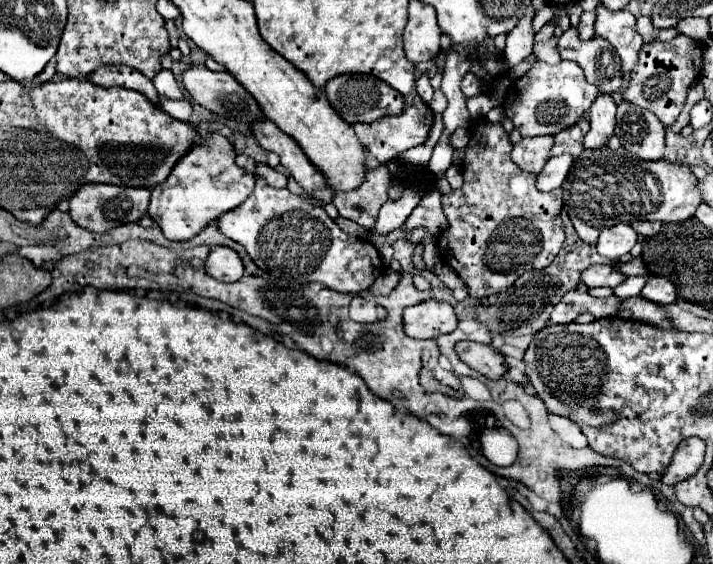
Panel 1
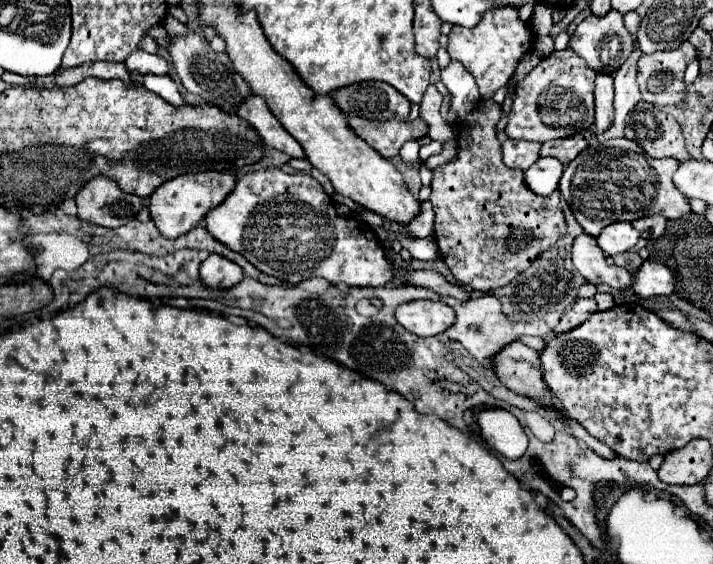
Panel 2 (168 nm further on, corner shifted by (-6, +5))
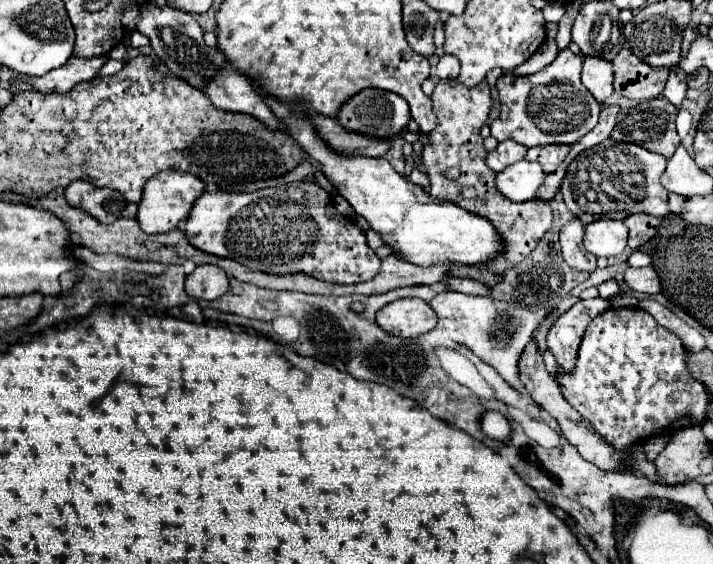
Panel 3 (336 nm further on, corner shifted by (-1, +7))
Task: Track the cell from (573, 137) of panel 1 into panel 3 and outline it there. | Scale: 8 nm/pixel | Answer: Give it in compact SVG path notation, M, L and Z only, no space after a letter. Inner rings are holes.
M550 144L550 146L538 146L538 148L530 148L526 154L526 160L530 162L538 162L544 170L544 174L554 172L566 158L566 154L570 152L570 146L560 146L560 144Z

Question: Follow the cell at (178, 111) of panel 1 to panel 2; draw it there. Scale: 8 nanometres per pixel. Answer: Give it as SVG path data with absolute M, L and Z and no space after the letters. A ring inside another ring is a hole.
M131 72L133 80L139 80L147 90L155 92L157 96L161 96L165 102L173 104L173 106L183 106L185 100L179 94L177 84L173 82L171 76L151 76L151 74L139 74L139 72Z

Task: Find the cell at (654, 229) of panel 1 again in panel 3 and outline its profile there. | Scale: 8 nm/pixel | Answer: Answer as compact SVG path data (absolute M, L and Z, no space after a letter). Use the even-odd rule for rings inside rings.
M632 214L624 220L624 224L630 230L630 238L628 238L628 246L632 250L636 250L638 246L642 246L644 242L648 242L650 238L654 238L658 226L660 226L660 218L650 216L650 214Z

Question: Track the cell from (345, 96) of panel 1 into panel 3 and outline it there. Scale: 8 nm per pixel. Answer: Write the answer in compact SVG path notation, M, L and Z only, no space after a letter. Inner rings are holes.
M368 88L368 90L362 90L360 94L352 96L340 108L338 122L344 126L344 130L366 134L366 136L372 136L372 138L392 140L394 136L398 136L408 126L408 122L410 122L410 108L408 108L408 102L404 102L394 92L384 92L384 90Z

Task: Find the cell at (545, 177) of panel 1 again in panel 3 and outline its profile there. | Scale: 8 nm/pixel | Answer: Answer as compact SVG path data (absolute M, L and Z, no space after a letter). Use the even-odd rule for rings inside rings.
M520 160L496 174L496 188L512 202L526 202L534 198L542 180L544 172L536 162Z

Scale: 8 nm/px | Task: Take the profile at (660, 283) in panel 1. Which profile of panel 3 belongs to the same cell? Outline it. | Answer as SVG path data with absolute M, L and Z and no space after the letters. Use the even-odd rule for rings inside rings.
M652 266L646 268L626 268L624 282L634 290L642 294L658 294L660 292L660 280Z

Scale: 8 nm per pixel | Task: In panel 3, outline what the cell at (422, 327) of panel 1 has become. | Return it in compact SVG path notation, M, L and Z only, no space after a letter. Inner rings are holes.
M400 298L378 310L376 322L388 334L414 338L436 326L436 314L420 298Z

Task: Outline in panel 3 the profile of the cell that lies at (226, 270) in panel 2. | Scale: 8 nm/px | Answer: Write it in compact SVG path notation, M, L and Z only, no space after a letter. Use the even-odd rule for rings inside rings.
M198 266L186 278L186 294L200 300L216 300L228 290L226 272L218 266Z

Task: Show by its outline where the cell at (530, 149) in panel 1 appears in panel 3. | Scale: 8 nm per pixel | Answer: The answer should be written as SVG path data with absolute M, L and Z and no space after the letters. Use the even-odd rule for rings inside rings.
M506 140L506 142L500 142L492 152L488 152L486 156L486 164L494 170L494 172L500 172L504 170L506 166L522 160L526 156L526 148L514 140Z

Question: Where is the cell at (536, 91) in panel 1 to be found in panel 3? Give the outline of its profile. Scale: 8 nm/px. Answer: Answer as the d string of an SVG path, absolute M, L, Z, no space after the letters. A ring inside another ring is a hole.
M560 50L558 58L546 66L544 70L530 74L530 76L516 76L512 72L506 72L498 78L496 86L500 92L500 102L502 102L502 112L500 118L492 122L492 136L502 142L502 140L516 140L518 144L526 148L534 146L546 146L546 144L576 144L584 134L588 134L600 114L600 104L594 100L594 96L582 86L580 82L580 70L582 70L582 56L576 56L572 50Z

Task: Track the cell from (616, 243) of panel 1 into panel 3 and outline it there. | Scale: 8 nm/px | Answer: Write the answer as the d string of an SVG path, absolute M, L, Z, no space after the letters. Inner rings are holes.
M596 220L586 224L584 248L594 256L618 256L626 248L628 230L620 220Z

